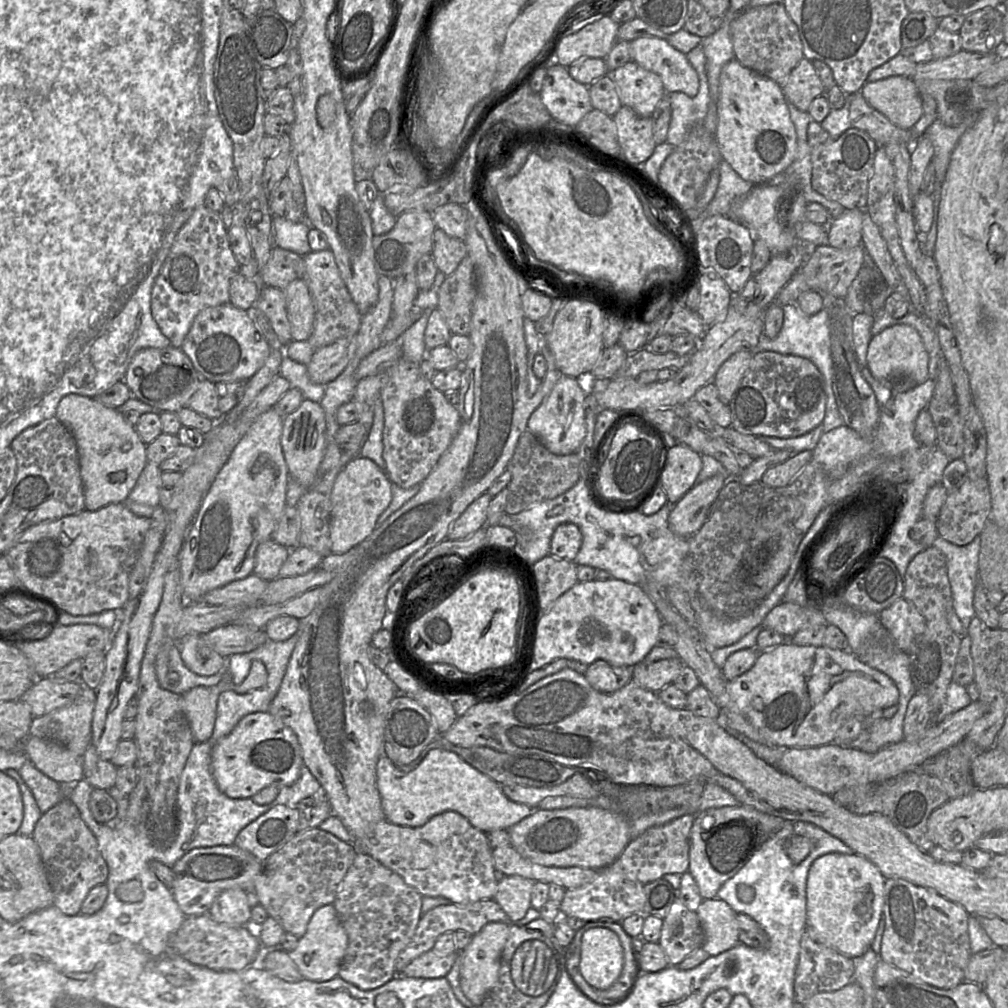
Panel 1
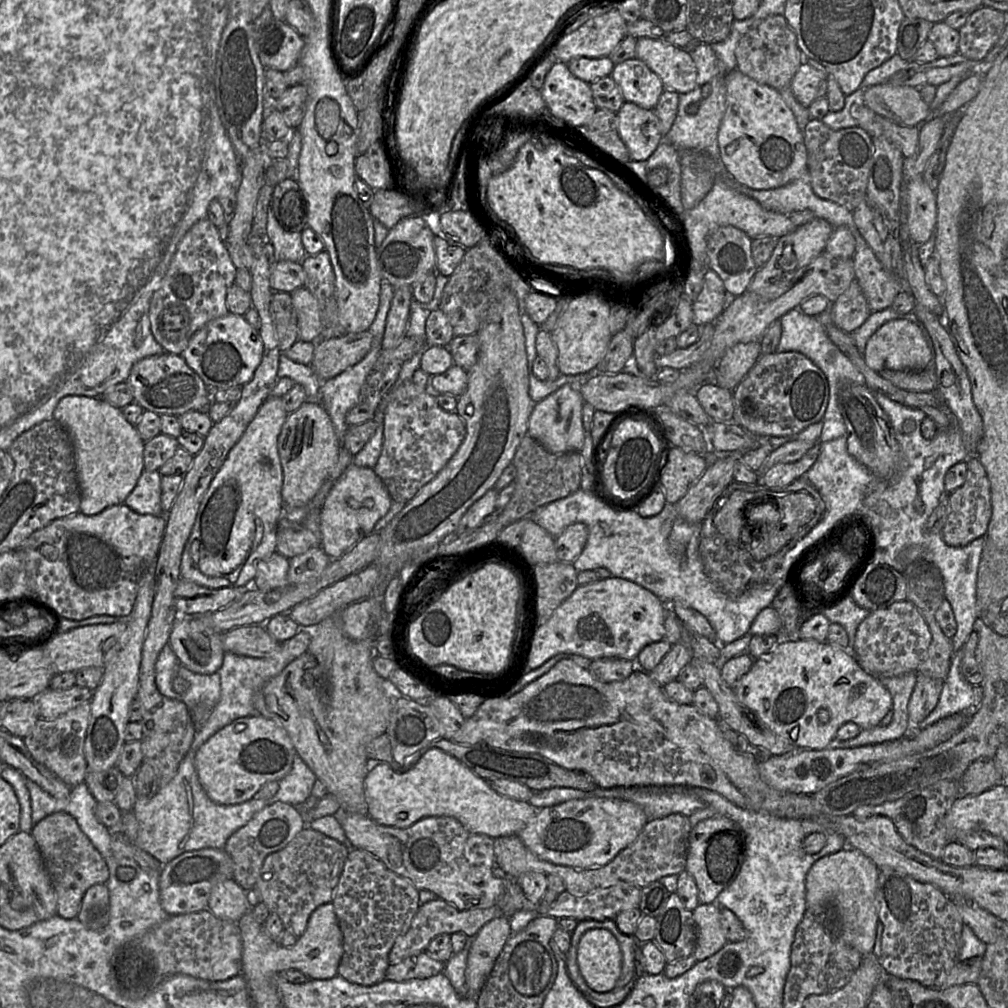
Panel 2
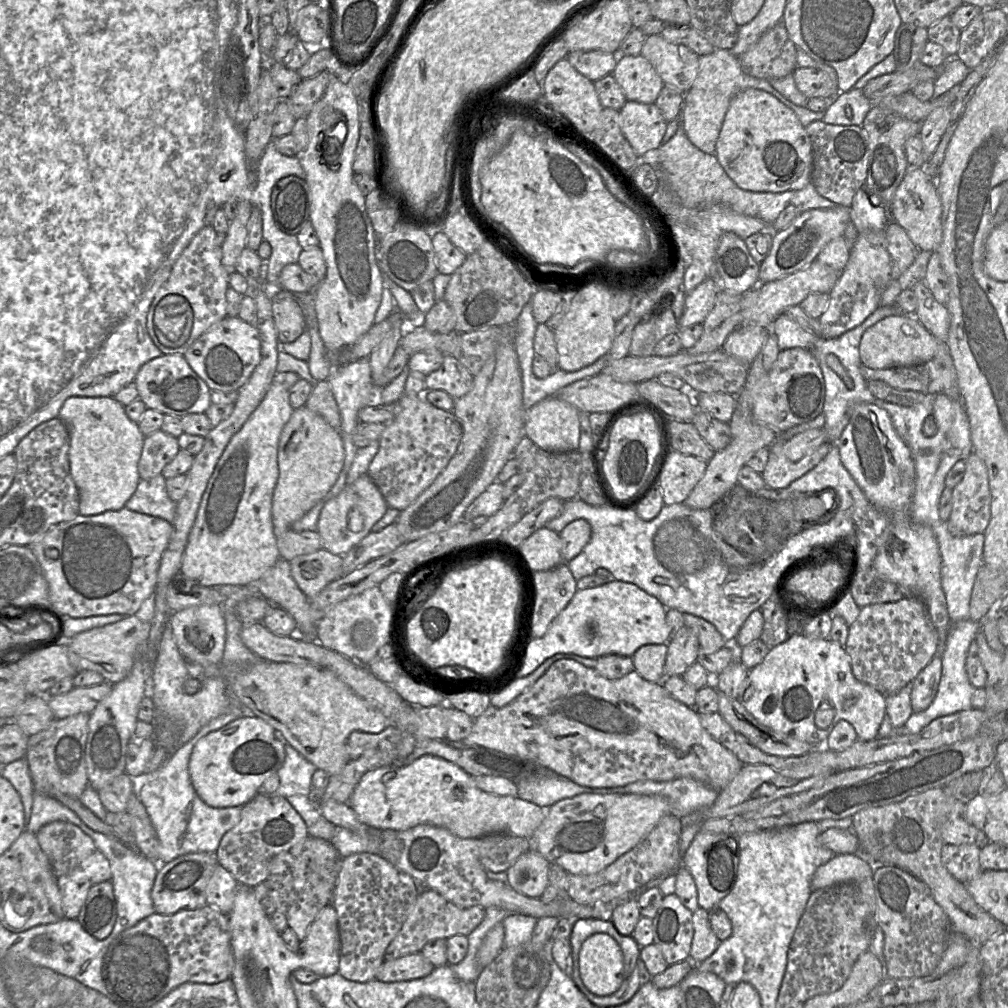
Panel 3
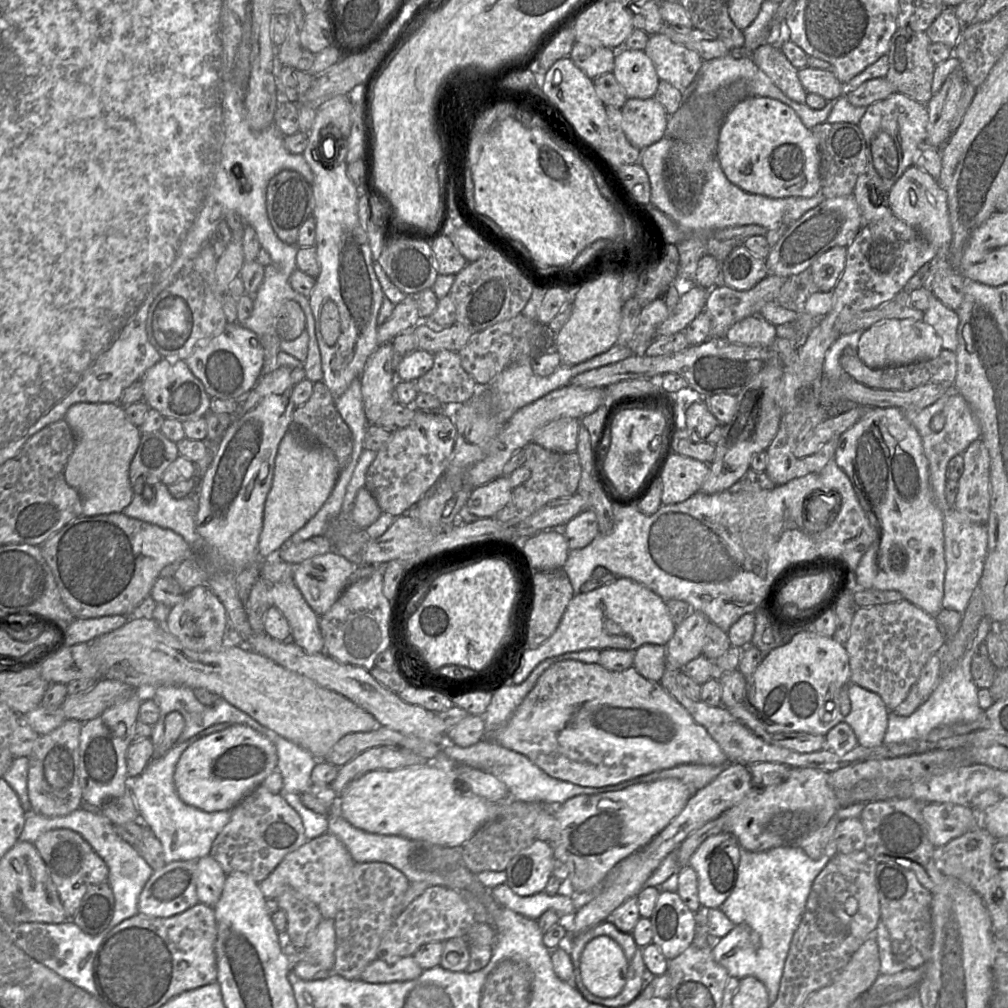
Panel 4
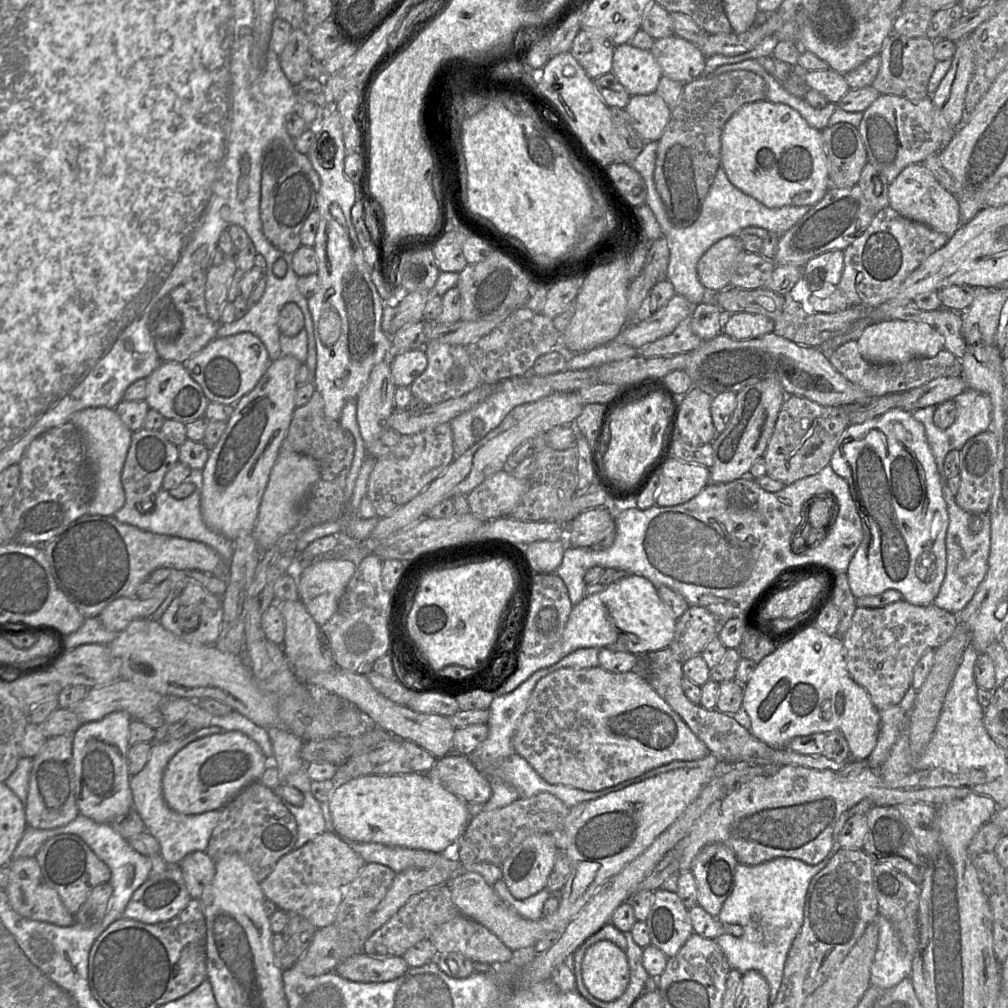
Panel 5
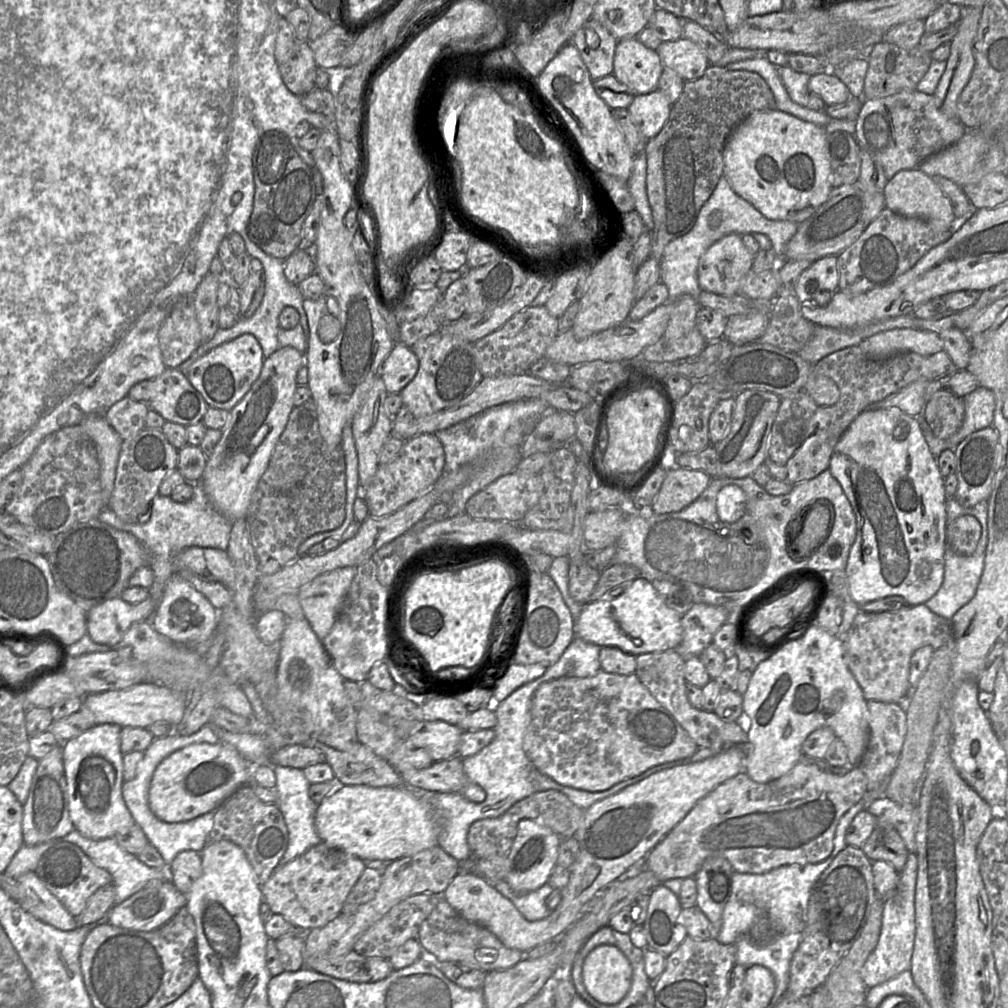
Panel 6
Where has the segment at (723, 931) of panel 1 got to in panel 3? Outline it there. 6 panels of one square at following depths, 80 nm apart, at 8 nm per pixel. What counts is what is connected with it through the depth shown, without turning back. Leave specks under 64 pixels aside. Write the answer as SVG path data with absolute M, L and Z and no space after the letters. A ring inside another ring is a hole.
M699 907L692 915L694 936L690 959L697 965L707 959L718 947L720 940L711 929L709 911Z

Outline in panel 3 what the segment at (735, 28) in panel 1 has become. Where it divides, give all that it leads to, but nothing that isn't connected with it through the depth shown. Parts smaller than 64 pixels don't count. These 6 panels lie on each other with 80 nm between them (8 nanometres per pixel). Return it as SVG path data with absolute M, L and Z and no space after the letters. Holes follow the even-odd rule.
M780 22L767 30L738 58L746 73L769 80L793 73L797 67L797 51L797 46Z

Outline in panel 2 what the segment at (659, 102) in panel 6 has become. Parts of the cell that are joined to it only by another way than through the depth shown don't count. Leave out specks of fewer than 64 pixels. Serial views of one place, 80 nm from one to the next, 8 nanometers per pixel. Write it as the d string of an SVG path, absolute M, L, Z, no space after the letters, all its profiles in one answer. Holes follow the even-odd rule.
M624 101L616 115L617 131L628 150L630 159L632 161L646 161L663 138L660 132L660 121L654 109L644 109L634 103Z

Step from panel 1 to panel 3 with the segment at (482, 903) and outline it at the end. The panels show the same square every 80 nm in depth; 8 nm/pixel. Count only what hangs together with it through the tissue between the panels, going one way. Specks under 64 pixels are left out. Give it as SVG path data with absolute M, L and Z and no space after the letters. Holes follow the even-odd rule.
M427 889L418 894L415 904L410 911L402 928L385 950L384 961L395 959L420 952L430 941L435 939L448 939L454 935L468 935L481 923L485 916L485 908L471 906L460 908L445 899L433 889Z

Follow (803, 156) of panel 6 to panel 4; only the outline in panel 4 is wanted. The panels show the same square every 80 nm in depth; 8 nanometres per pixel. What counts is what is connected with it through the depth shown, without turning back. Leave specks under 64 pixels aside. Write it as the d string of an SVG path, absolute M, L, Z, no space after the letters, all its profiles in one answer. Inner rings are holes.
M747 97L727 114L720 128L716 159L727 179L751 194L770 198L812 197L820 192L820 156L811 129L806 128L797 113L779 100L768 97Z

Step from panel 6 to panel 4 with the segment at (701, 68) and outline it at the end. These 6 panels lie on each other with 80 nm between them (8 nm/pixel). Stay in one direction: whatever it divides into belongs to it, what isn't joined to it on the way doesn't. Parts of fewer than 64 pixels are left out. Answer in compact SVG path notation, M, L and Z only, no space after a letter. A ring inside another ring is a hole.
M663 34L649 35L644 52L653 62L660 80L664 80L680 90L687 90L703 64L703 60L697 52L674 43Z

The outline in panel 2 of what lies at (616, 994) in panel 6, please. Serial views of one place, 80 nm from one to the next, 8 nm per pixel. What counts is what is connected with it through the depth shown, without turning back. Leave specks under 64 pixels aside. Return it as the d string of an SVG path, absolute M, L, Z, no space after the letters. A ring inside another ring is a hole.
M607 929L585 932L578 944L579 969L596 992L609 992L622 969L622 953L615 936Z

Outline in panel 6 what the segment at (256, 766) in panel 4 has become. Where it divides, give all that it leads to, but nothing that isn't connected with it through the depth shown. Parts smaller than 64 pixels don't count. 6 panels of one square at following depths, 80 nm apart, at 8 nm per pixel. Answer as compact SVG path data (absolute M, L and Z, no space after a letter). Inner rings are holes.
M189 744L174 751L154 771L149 789L149 807L160 820L178 823L216 810L240 786L252 778L253 766L231 744Z

